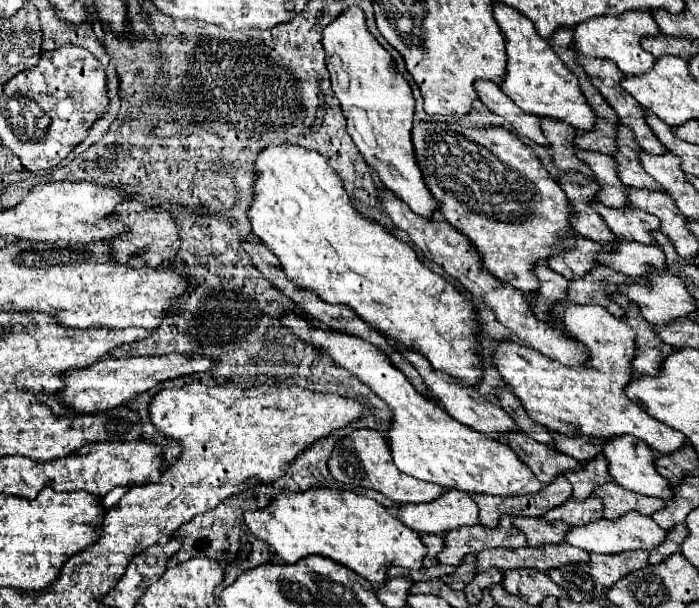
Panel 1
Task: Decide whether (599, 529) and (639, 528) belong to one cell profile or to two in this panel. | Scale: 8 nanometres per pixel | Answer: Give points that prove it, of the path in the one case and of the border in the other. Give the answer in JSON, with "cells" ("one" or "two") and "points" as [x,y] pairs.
{"cells":"one","points":[[619,525]]}

